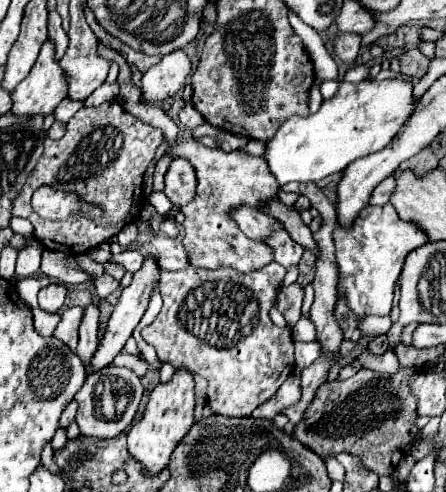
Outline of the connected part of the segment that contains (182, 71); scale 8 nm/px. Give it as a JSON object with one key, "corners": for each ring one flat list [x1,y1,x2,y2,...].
{"corners":[[174,51,162,57,162,61,150,67,142,75,142,99,144,103,160,103,174,97,190,75,190,59,184,51]]}

